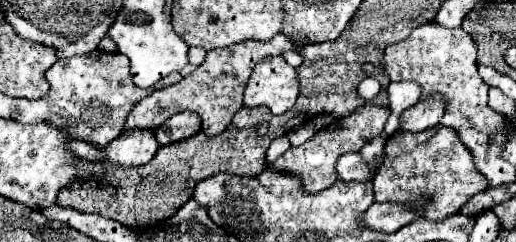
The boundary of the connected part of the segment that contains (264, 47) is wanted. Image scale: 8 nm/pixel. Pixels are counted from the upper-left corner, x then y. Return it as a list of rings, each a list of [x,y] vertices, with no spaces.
[[[281,34],[273,36],[273,40],[267,40],[267,42],[247,40],[247,42],[241,42],[241,44],[227,46],[227,48],[209,50],[205,62],[195,72],[185,76],[181,82],[177,82],[173,86],[167,86],[163,90],[155,90],[151,96],[143,98],[133,108],[129,118],[125,120],[125,130],[133,130],[133,128],[137,128],[137,130],[157,130],[157,126],[161,126],[173,114],[183,112],[183,110],[191,110],[191,112],[197,112],[201,116],[205,134],[209,134],[209,136],[221,134],[231,124],[231,118],[243,106],[243,92],[245,92],[247,80],[249,80],[255,64],[261,62],[263,58],[267,58],[267,56],[283,54],[287,50],[299,50],[299,46],[293,44],[287,36],[281,36]]]

